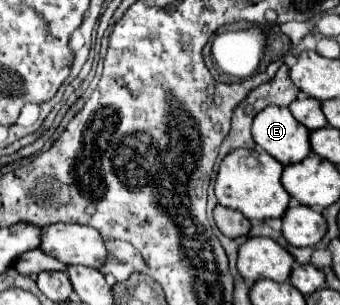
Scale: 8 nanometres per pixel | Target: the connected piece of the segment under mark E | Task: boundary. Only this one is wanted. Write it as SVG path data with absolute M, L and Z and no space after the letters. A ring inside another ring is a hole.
M269 106L255 116L253 138L283 166L301 162L311 152L309 130L281 106Z

